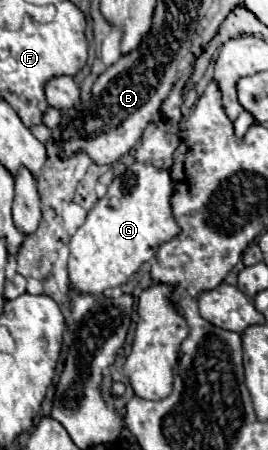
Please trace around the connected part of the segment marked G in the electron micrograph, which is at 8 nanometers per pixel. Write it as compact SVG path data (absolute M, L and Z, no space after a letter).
M134 161L122 175L114 177L108 185L108 195L120 199L120 209L108 209L106 199L100 199L90 211L86 221L70 239L68 275L74 291L102 293L104 289L118 287L134 275L142 263L150 261L158 247L180 233L174 221L170 197L174 195L174 181L170 169L160 169Z

